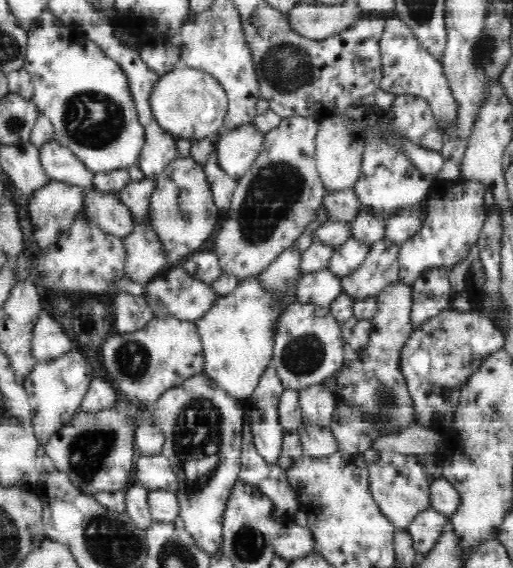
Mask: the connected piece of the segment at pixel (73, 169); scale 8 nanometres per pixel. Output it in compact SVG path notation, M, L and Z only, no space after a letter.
M53 140L42 144L38 149L42 167L51 181L94 190L93 174L68 148Z

